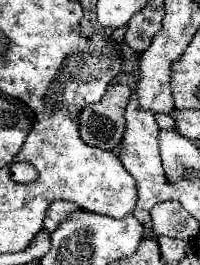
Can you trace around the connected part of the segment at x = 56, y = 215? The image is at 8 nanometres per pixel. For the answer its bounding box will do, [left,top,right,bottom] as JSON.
[43,202,77,232]

